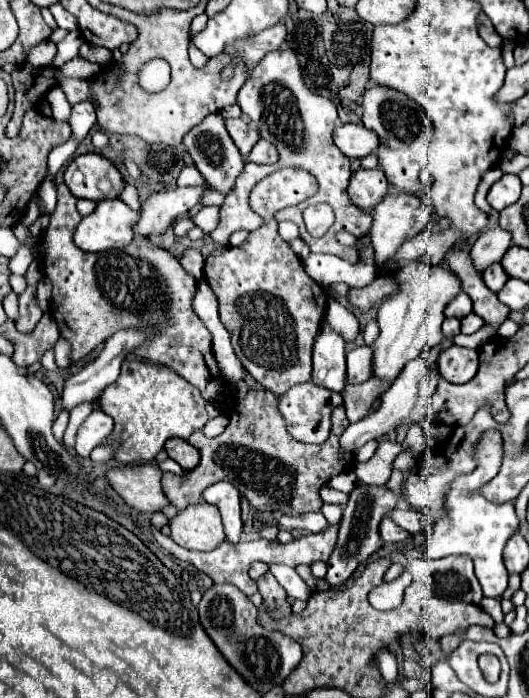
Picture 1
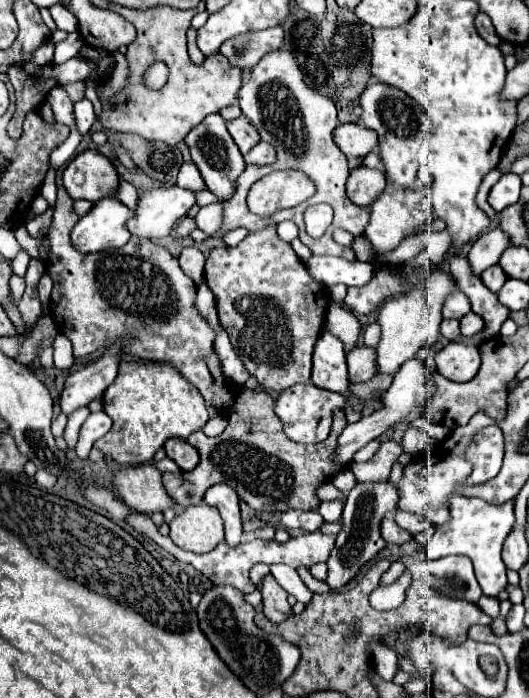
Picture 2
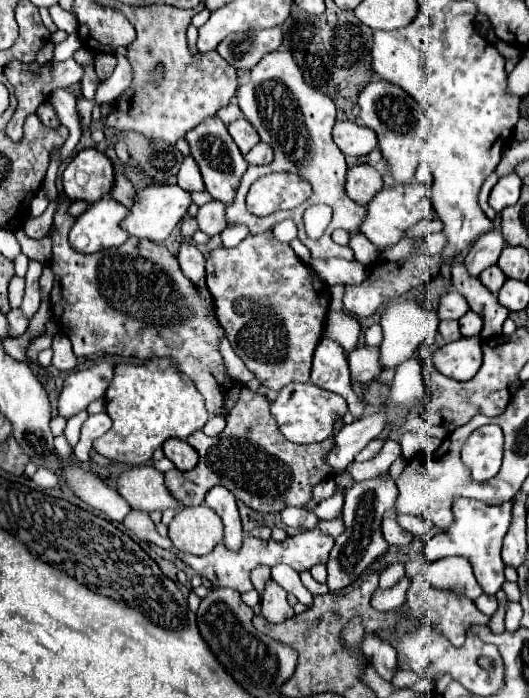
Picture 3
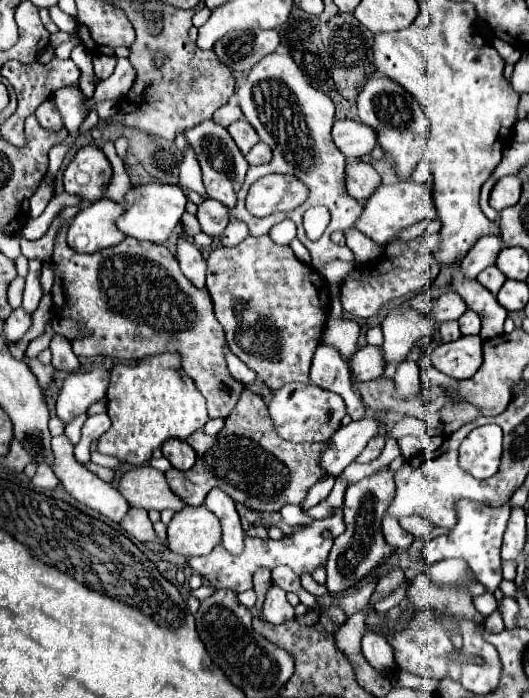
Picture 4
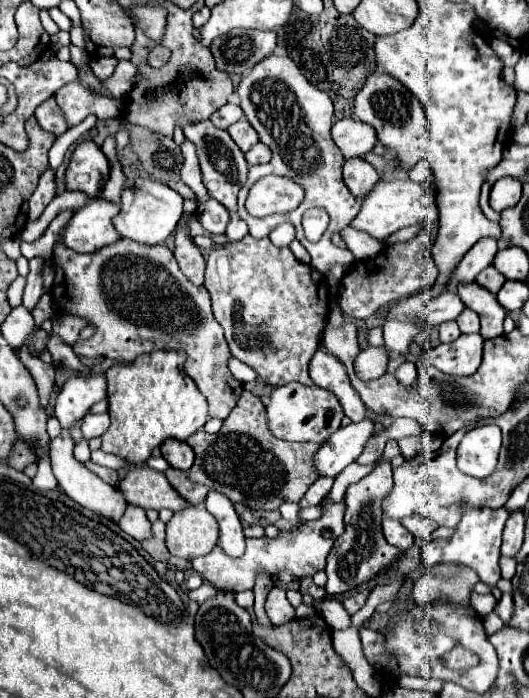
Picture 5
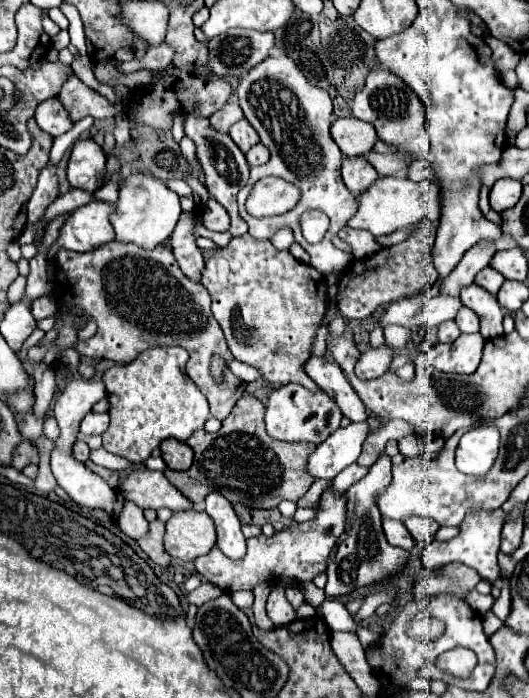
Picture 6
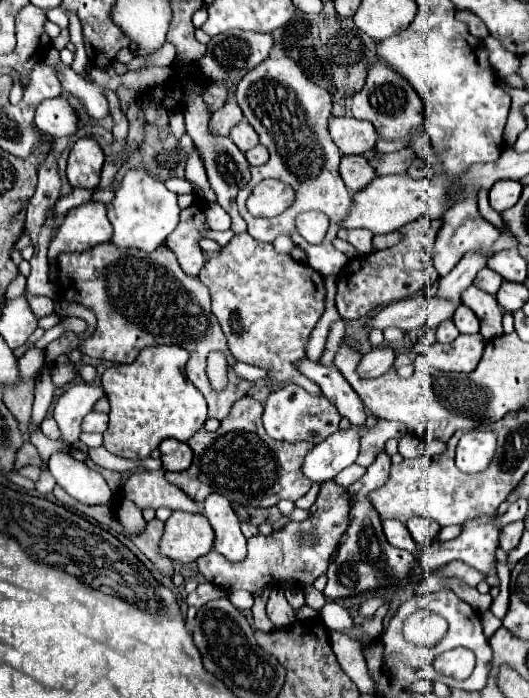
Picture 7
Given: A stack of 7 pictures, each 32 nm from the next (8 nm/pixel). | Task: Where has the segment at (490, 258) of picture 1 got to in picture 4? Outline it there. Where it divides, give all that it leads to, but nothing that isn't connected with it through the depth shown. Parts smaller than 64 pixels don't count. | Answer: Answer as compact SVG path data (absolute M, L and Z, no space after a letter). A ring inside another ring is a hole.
M484 236L480 238L464 256L460 262L460 272L464 278L472 280L476 278L484 268L492 266L496 262L496 256L500 252L500 236Z

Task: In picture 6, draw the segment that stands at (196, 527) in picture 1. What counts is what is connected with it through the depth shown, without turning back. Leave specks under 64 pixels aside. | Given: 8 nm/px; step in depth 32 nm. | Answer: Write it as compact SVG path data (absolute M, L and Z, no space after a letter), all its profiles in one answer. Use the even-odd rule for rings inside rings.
M174 512L166 522L164 550L178 560L196 560L216 544L216 528L212 528L206 512Z

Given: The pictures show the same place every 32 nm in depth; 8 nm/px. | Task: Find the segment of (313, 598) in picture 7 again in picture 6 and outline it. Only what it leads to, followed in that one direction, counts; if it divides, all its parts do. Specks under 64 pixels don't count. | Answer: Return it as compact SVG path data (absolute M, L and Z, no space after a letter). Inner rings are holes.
M304 582L300 590L304 592L306 602L308 602L310 606L314 606L314 608L318 608L318 606L320 606L320 604L326 600L326 594L324 594L320 588L316 588L312 582Z

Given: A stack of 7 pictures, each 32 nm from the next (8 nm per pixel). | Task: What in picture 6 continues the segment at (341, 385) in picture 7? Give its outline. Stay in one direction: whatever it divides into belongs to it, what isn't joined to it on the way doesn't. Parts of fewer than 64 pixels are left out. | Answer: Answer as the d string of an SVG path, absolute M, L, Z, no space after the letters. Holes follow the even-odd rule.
M324 356L310 358L304 364L304 372L318 384L320 390L332 396L346 418L350 418L352 422L366 420L366 408L362 400L356 396L354 388L348 384L348 378L344 376L344 372L340 372L340 366L334 360L324 360Z

